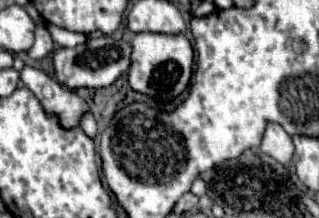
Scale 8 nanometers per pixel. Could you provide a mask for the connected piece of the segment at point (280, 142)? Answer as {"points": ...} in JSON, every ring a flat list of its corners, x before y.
{"points":[[269,123,267,125,261,148,269,157,279,161,281,165,289,165,289,161,293,157,291,135,279,123]]}

